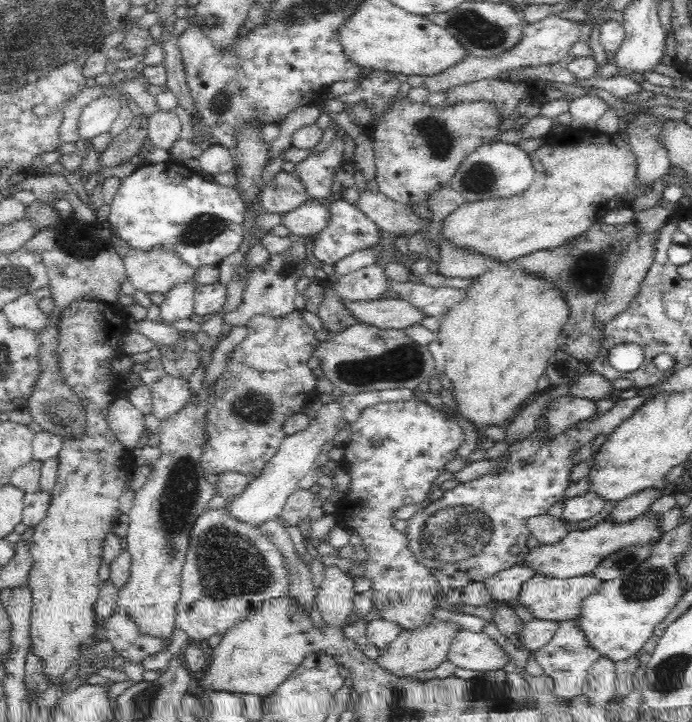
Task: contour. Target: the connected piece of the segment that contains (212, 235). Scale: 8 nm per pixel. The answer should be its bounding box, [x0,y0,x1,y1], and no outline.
[108,162,244,269]

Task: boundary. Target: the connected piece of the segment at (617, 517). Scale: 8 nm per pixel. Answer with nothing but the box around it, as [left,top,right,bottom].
[607,486,664,521]

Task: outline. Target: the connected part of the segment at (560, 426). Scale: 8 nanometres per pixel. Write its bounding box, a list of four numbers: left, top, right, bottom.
[547,396,597,435]

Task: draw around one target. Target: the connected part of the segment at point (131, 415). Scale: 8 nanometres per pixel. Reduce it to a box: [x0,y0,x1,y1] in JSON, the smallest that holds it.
[106,396,145,452]

